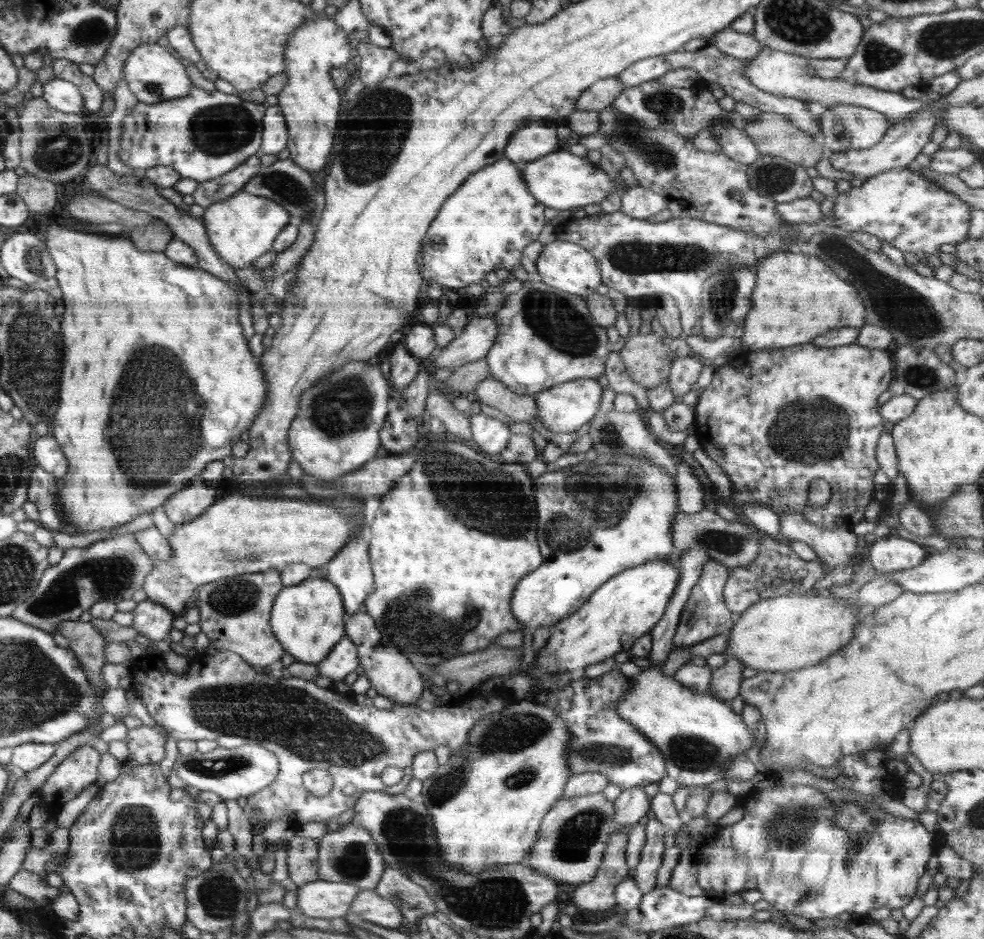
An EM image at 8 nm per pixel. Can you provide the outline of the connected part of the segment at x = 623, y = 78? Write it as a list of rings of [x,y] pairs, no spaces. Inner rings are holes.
[[[664,55],[639,60],[638,63],[632,64],[616,75],[616,78],[618,82],[626,84],[626,87],[643,86],[648,81],[656,80],[669,72],[669,65],[665,61]]]

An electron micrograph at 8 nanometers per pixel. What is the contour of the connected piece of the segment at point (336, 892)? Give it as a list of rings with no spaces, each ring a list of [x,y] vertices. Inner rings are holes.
[[[321,879],[308,882],[303,886],[297,887],[297,911],[312,918],[326,918],[336,921],[349,912],[352,899],[357,896],[358,892],[360,892],[360,890],[356,886],[342,882],[331,882]]]

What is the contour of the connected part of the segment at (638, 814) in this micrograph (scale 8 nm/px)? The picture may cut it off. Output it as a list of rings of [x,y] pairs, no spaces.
[[[633,787],[622,791],[612,804],[615,811],[613,822],[620,829],[628,829],[646,816],[651,802],[642,787]]]

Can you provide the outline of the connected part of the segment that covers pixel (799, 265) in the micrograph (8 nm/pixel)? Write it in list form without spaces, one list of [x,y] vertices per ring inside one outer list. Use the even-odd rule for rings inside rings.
[[[780,250],[764,257],[755,270],[758,270],[756,288],[750,312],[743,320],[741,353],[796,347],[838,328],[865,326],[865,309],[857,291],[844,280],[838,280],[818,256]]]

